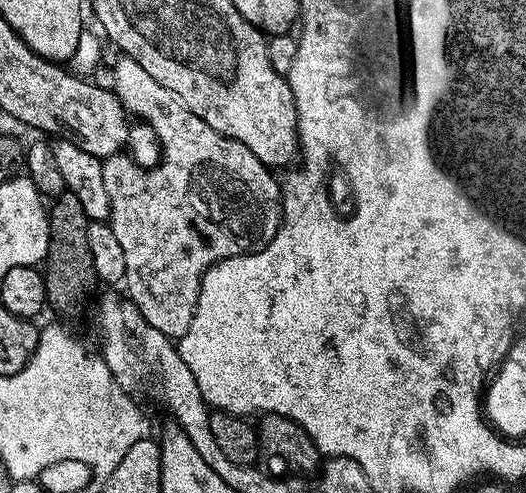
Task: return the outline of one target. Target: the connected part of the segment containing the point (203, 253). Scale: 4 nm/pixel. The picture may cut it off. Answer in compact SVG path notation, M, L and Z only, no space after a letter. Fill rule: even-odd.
M119 56L111 78L113 89L128 115L151 127L157 136L161 157L158 166L139 166L126 153L102 159L105 189L109 191L111 217L109 225L125 251L126 297L139 309L141 316L166 338L177 340L189 332L197 308L199 293L205 288L205 275L219 262L233 256L255 254L264 250L279 231L283 203L279 182L272 171L245 144L226 138L209 128L201 116L189 112L185 104L169 88L157 84L137 60Z

